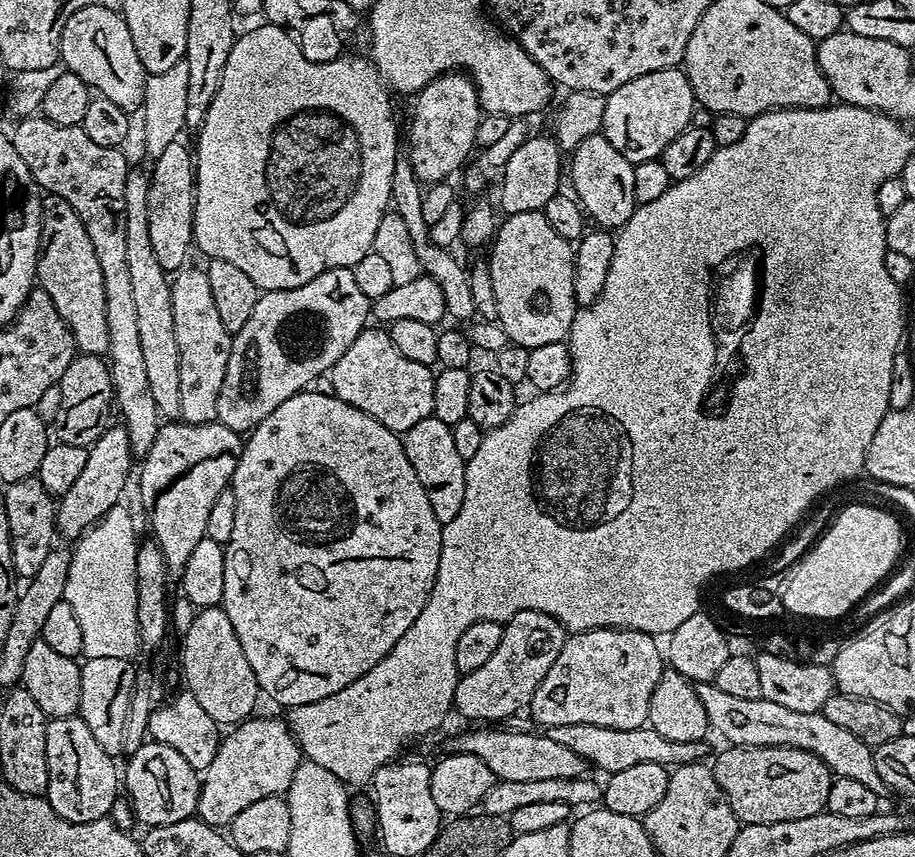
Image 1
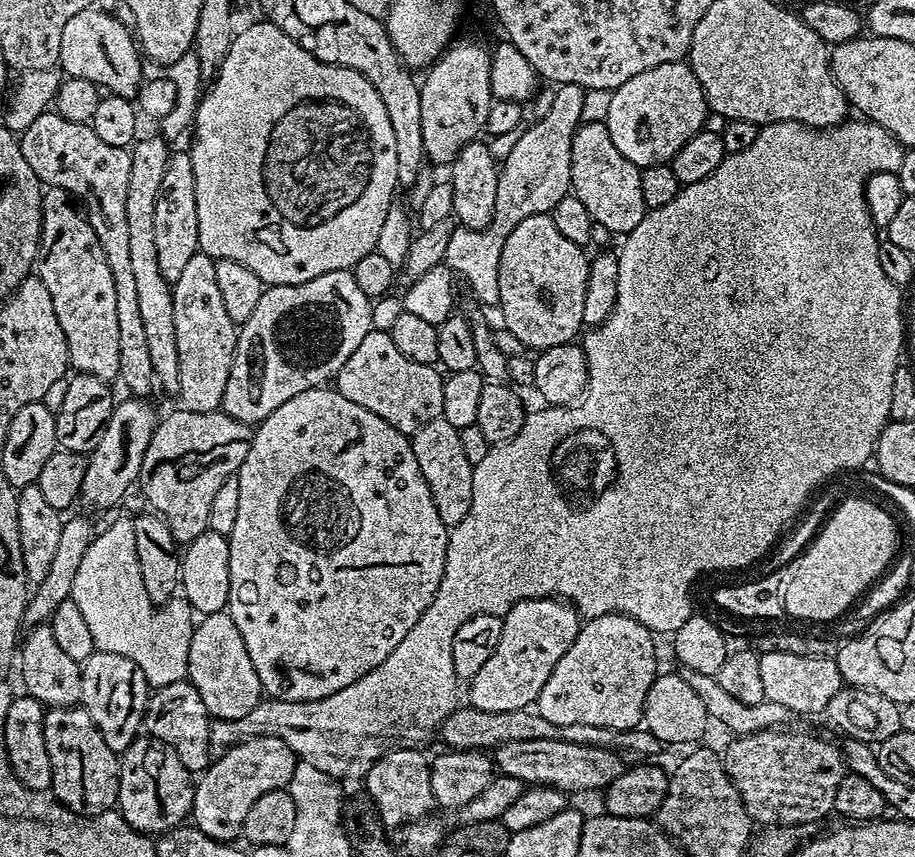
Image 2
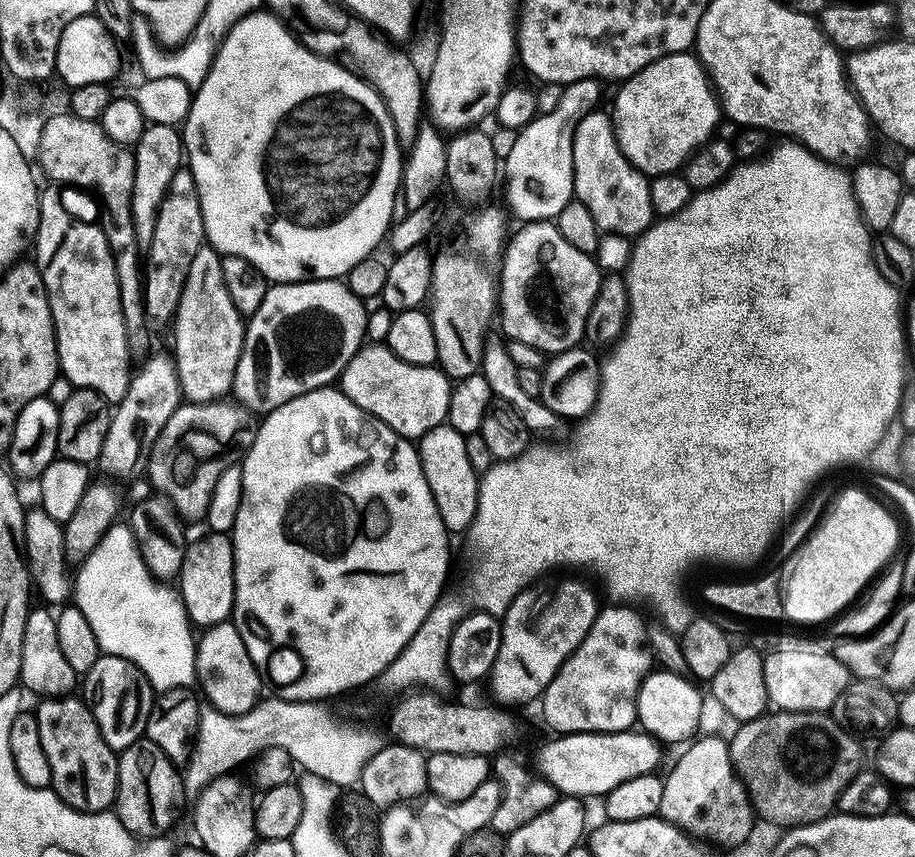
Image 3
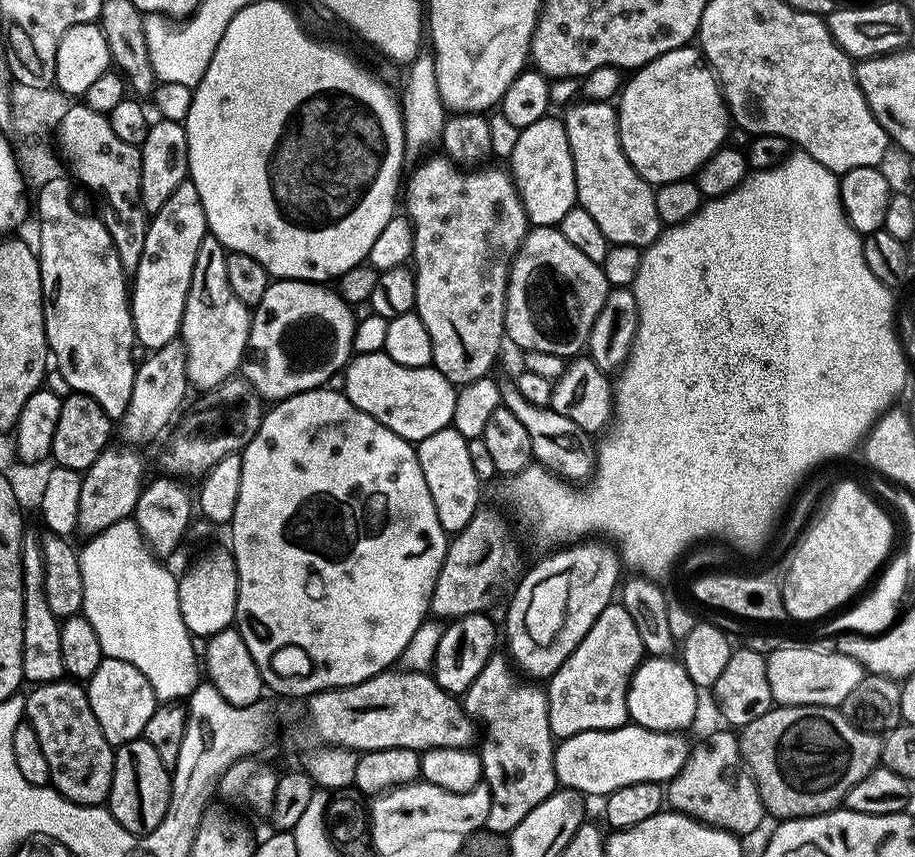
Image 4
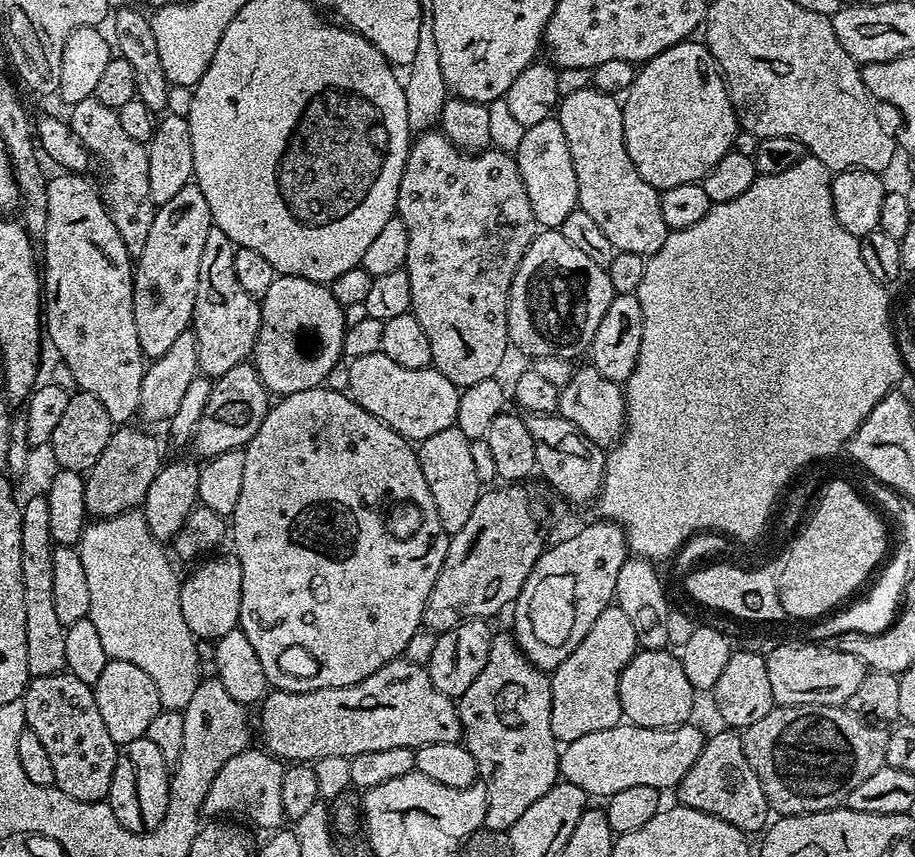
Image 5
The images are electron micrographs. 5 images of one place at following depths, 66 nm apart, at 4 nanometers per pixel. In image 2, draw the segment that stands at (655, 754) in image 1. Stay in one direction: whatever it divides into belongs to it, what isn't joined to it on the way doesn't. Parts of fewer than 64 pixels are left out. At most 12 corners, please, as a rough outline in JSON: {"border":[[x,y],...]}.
{"border":[[457,707],[438,733],[449,749],[561,740],[652,758],[643,727],[558,726],[540,713]]}

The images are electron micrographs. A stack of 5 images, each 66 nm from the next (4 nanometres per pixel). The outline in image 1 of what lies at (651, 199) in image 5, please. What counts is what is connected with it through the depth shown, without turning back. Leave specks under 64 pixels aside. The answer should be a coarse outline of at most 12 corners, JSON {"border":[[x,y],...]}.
{"border":[[603,134],[570,152],[587,219],[624,227],[637,208],[634,166]]}

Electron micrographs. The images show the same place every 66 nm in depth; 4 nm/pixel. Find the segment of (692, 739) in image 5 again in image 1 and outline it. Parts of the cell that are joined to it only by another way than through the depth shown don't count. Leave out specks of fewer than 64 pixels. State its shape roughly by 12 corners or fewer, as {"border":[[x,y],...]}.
{"border":[[480,726],[455,747],[500,782],[585,775],[586,761],[547,734]]}

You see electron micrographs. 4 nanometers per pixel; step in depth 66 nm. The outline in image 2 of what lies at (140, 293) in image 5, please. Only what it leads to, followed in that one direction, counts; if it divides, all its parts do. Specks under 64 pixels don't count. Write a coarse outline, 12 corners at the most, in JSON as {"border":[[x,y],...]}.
{"border":[[173,151],[154,204],[162,278],[200,247],[191,151]]}

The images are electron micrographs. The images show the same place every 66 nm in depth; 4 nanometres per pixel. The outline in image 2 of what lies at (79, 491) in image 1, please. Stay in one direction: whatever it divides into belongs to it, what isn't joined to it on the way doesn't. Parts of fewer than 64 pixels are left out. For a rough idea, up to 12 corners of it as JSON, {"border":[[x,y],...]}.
{"border":[[115,405],[87,457],[79,499],[112,508],[140,479],[158,416]]}

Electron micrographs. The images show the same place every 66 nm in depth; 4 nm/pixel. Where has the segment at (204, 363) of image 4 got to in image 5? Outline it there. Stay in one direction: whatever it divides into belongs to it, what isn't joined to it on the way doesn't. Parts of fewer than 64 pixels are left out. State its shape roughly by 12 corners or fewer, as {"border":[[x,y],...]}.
{"border":[[214,226],[198,265],[190,331],[208,378],[245,363],[257,297],[234,275],[232,239]]}

